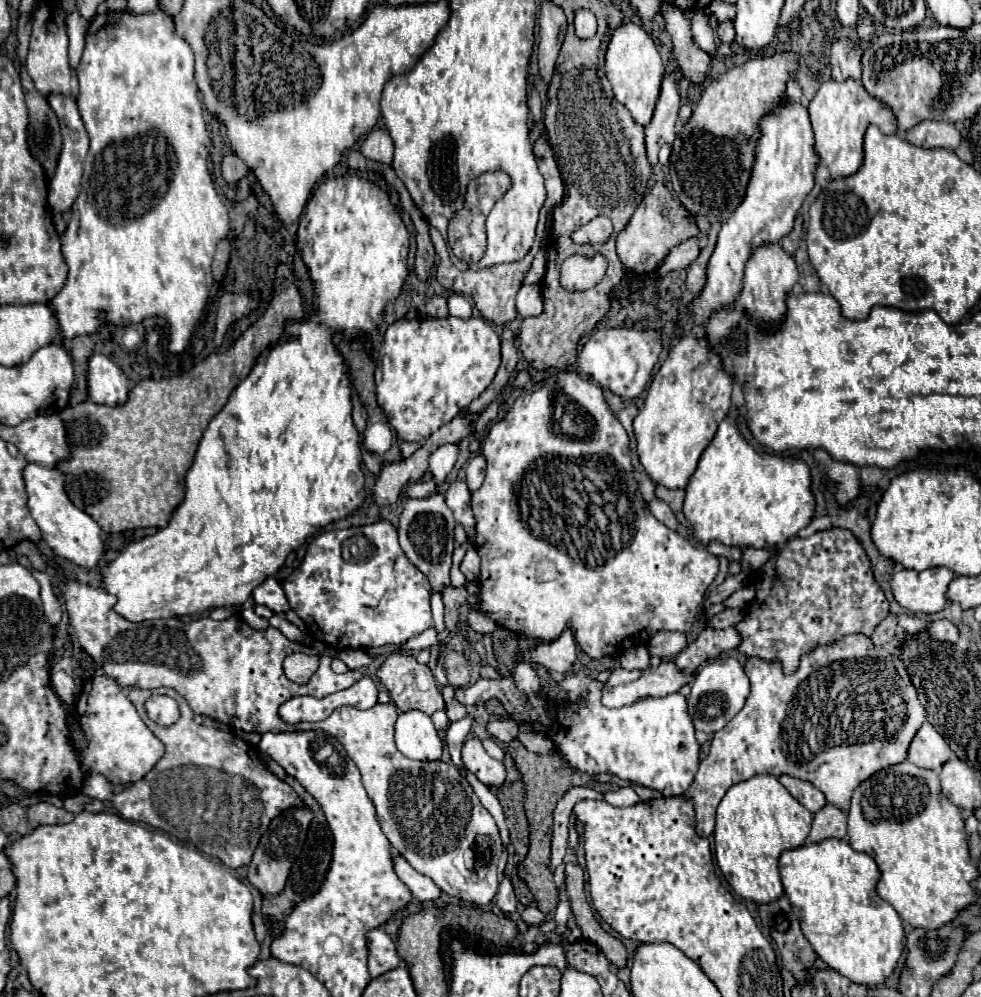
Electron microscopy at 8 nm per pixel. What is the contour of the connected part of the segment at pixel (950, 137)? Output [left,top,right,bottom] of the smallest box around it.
[906,120,962,148]

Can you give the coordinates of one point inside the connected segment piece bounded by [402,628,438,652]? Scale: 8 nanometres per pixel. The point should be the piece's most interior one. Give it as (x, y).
(428, 637)

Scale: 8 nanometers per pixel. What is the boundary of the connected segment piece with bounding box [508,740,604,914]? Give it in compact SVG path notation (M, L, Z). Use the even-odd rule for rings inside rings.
M512 740L508 744L508 752L514 758L514 764L518 766L520 774L522 774L522 782L526 788L526 800L524 800L524 808L526 808L526 818L530 824L530 850L526 860L522 862L520 868L520 876L528 882L530 892L534 894L534 900L538 904L538 908L544 914L552 914L556 910L558 904L558 888L554 884L552 872L548 868L550 862L550 838L552 838L552 812L556 802L572 788L572 786L594 786L594 790L604 790L604 784L600 782L592 782L592 776L578 772L574 768L568 766L568 762L562 758L562 754L558 754L556 750L552 750L552 754L540 756L540 754L532 754L528 752L518 740Z

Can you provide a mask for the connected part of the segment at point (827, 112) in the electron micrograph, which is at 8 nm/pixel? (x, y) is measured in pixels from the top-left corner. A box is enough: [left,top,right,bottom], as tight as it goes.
[808,80,896,178]

